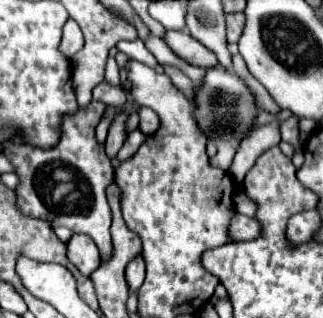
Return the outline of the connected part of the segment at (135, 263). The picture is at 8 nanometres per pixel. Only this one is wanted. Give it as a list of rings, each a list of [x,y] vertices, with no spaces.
[[[135,257],[133,261],[129,261],[127,271],[125,271],[125,279],[129,285],[129,293],[135,293],[141,287],[141,283],[145,279],[145,263],[141,257]]]

